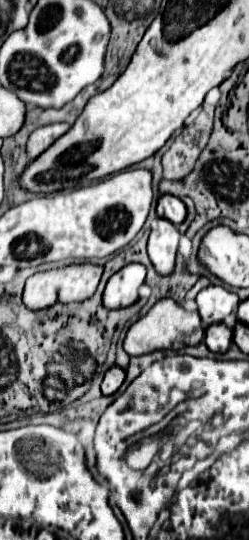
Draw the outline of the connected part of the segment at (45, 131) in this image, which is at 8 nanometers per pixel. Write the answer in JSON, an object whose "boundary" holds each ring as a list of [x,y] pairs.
{"boundary":[[[62,122],[62,124],[50,124],[50,126],[42,126],[38,130],[34,130],[28,138],[28,156],[30,160],[34,160],[38,154],[42,154],[54,140],[58,140],[58,136],[66,134],[70,130],[70,124]]]}

